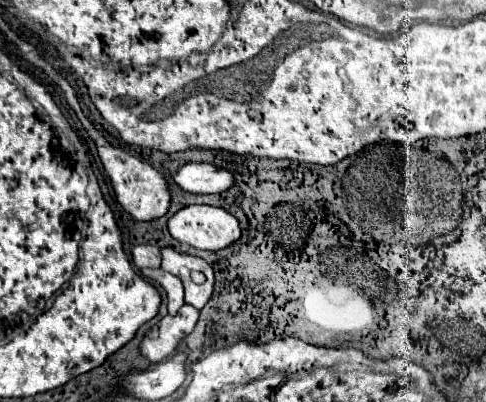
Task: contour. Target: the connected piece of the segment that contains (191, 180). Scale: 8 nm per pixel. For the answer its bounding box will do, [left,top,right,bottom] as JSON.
[175,164,235,194]

